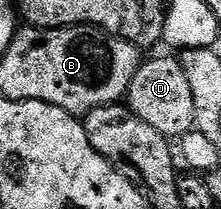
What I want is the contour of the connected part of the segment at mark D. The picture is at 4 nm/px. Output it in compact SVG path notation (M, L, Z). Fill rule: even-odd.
M177 56L145 60L130 82L128 106L138 117L168 137L181 137L191 130L195 105L181 60Z

